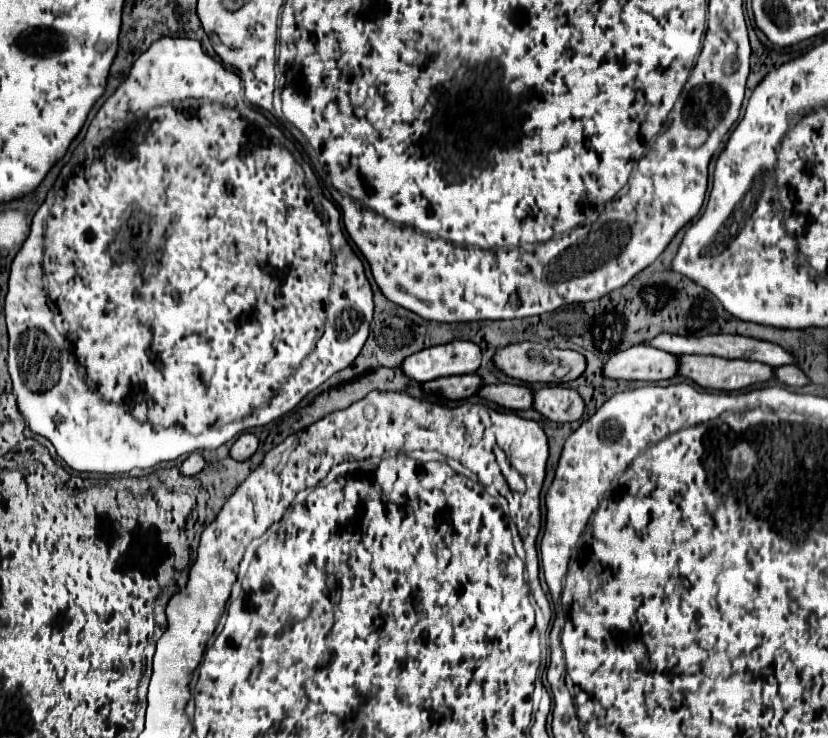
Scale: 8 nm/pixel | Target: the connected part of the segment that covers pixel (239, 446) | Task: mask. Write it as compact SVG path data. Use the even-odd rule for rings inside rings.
M242 434L230 448L230 456L238 462L248 460L258 448L258 438L254 434Z

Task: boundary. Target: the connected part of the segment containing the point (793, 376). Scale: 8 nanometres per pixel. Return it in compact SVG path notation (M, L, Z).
M794 364L774 368L774 378L778 382L782 382L782 384L788 384L788 386L804 386L804 384L808 384L802 370L798 366L794 366Z

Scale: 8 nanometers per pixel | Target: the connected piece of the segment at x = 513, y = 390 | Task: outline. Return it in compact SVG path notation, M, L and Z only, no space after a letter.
M484 384L478 396L508 410L532 408L532 390L518 384Z

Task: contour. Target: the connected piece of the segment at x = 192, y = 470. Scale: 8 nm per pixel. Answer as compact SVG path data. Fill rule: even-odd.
M190 454L182 464L180 464L180 474L182 476L194 476L194 474L198 474L202 468L204 468L204 458L200 456L200 454Z

